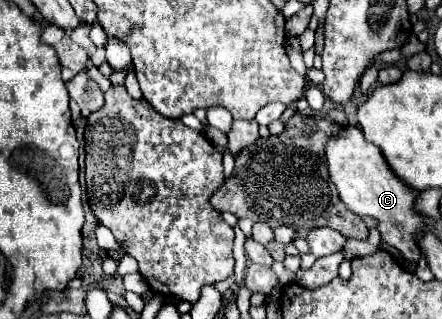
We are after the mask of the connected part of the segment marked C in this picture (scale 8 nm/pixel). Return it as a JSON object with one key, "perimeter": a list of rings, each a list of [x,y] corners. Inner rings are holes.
{"perimeter":[[[345,124],[333,134],[325,146],[325,158],[329,168],[329,180],[335,184],[339,198],[347,206],[347,210],[357,216],[375,218],[379,222],[381,240],[393,248],[397,248],[405,260],[411,264],[419,264],[421,252],[415,244],[415,232],[421,232],[423,216],[413,210],[413,200],[417,192],[409,190],[387,166],[379,148],[363,138],[363,130],[353,124]]]}

